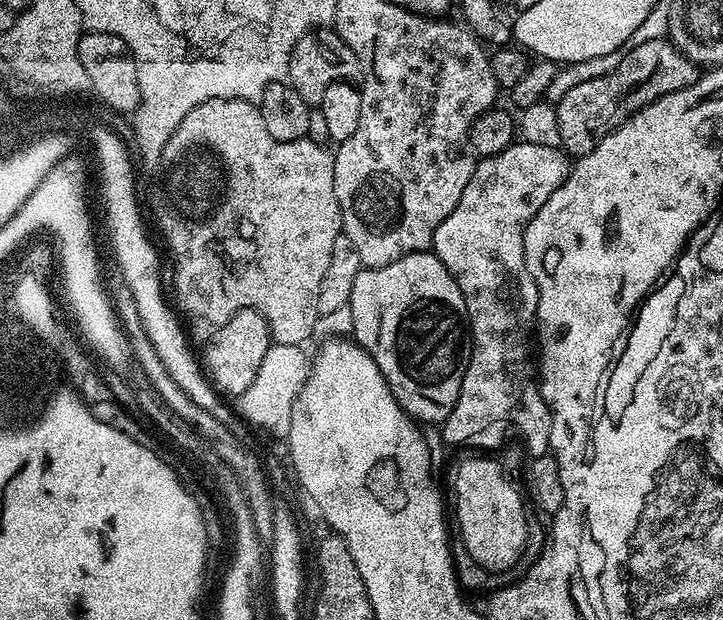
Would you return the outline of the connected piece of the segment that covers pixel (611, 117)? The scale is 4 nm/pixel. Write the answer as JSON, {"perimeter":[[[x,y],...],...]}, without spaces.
{"perimeter":[[[668,38],[651,40],[642,42],[642,46],[628,48],[624,52],[622,63],[615,70],[610,70],[610,74],[602,74],[602,78],[590,78],[590,82],[581,82],[579,86],[572,87],[567,94],[562,94],[560,100],[555,101],[558,129],[561,134],[559,147],[569,157],[579,158],[590,154],[590,150],[594,150],[598,142],[602,142],[602,138],[606,138],[615,128],[621,128],[636,112],[642,111],[664,96],[692,88],[698,83],[702,75],[701,65],[694,63],[684,51],[679,47],[675,48],[670,41]]]}

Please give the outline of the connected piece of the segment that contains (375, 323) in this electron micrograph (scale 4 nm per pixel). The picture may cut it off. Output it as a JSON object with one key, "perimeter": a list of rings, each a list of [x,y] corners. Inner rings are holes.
{"perimeter":[[[431,250],[411,252],[381,268],[361,267],[358,278],[354,278],[350,305],[353,312],[351,335],[355,343],[372,353],[394,398],[421,425],[443,425],[444,420],[450,418],[450,410],[454,410],[454,402],[458,402],[462,378],[466,378],[466,366],[472,357],[472,333],[468,326],[466,302],[450,270],[446,270],[446,266]],[[412,308],[416,311],[416,325],[412,328],[411,336],[408,323],[412,320]]]}

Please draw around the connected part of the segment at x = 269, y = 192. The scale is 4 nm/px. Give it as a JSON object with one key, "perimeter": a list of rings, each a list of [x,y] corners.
{"perimeter":[[[207,100],[186,118],[182,118],[180,125],[174,130],[174,134],[180,134],[174,138],[174,148],[184,152],[188,160],[194,164],[194,170],[188,170],[188,176],[184,178],[186,184],[172,184],[172,212],[164,216],[164,224],[159,227],[162,236],[168,239],[168,248],[172,251],[172,260],[176,263],[176,282],[174,292],[182,292],[182,296],[190,298],[174,298],[181,313],[188,316],[201,316],[204,322],[212,325],[215,320],[228,320],[236,312],[243,308],[252,308],[268,323],[268,331],[271,339],[277,344],[303,345],[304,340],[314,336],[318,319],[318,290],[322,290],[322,278],[326,278],[326,266],[330,266],[330,258],[334,254],[334,238],[342,234],[340,222],[340,207],[334,190],[334,162],[335,155],[323,144],[316,144],[310,139],[295,140],[294,142],[278,142],[270,138],[270,130],[266,130],[266,122],[262,120],[259,107],[250,100]]]}

